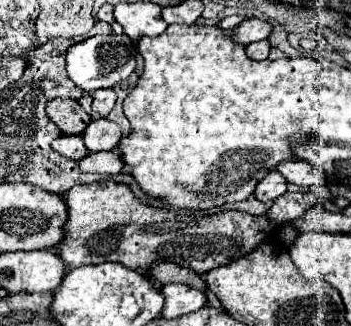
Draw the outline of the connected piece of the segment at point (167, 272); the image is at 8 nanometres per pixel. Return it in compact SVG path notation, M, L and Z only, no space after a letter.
M154 262L150 266L150 276L154 280L158 280L160 284L168 284L168 282L186 282L188 286L192 288L198 288L198 290L206 290L206 284L204 280L194 272L194 270L188 270L184 266L176 266L172 262Z

